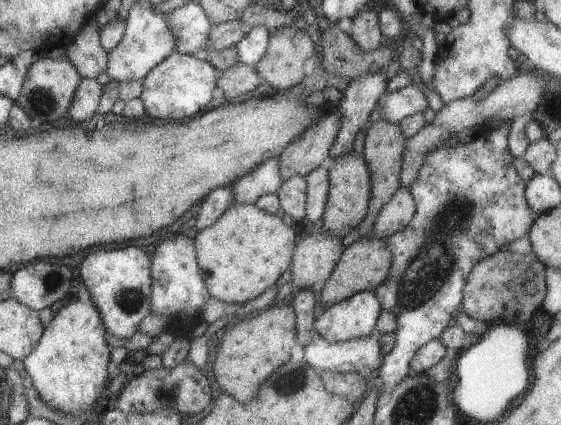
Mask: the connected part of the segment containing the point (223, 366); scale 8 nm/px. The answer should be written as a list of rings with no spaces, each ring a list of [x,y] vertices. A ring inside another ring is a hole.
[[[288,305],[266,307],[260,315],[250,319],[244,317],[244,321],[226,329],[224,337],[218,339],[218,349],[215,347],[216,359],[211,375],[215,388],[220,385],[222,391],[238,401],[250,401],[256,397],[260,385],[288,361],[292,347],[297,344],[295,327],[295,311]]]

